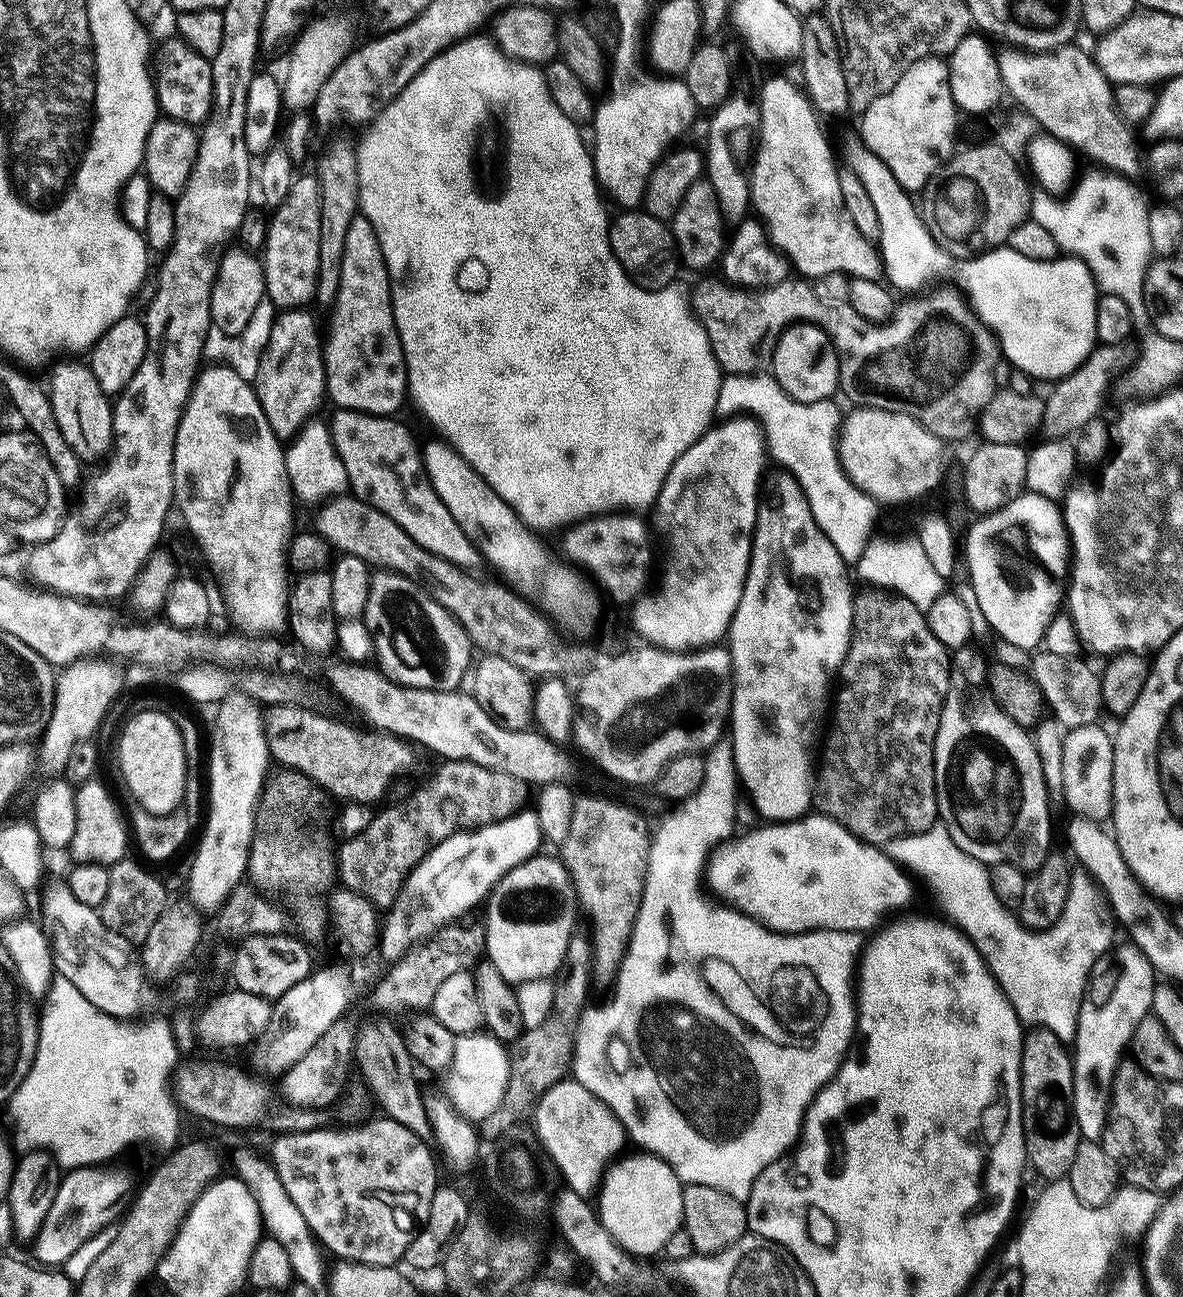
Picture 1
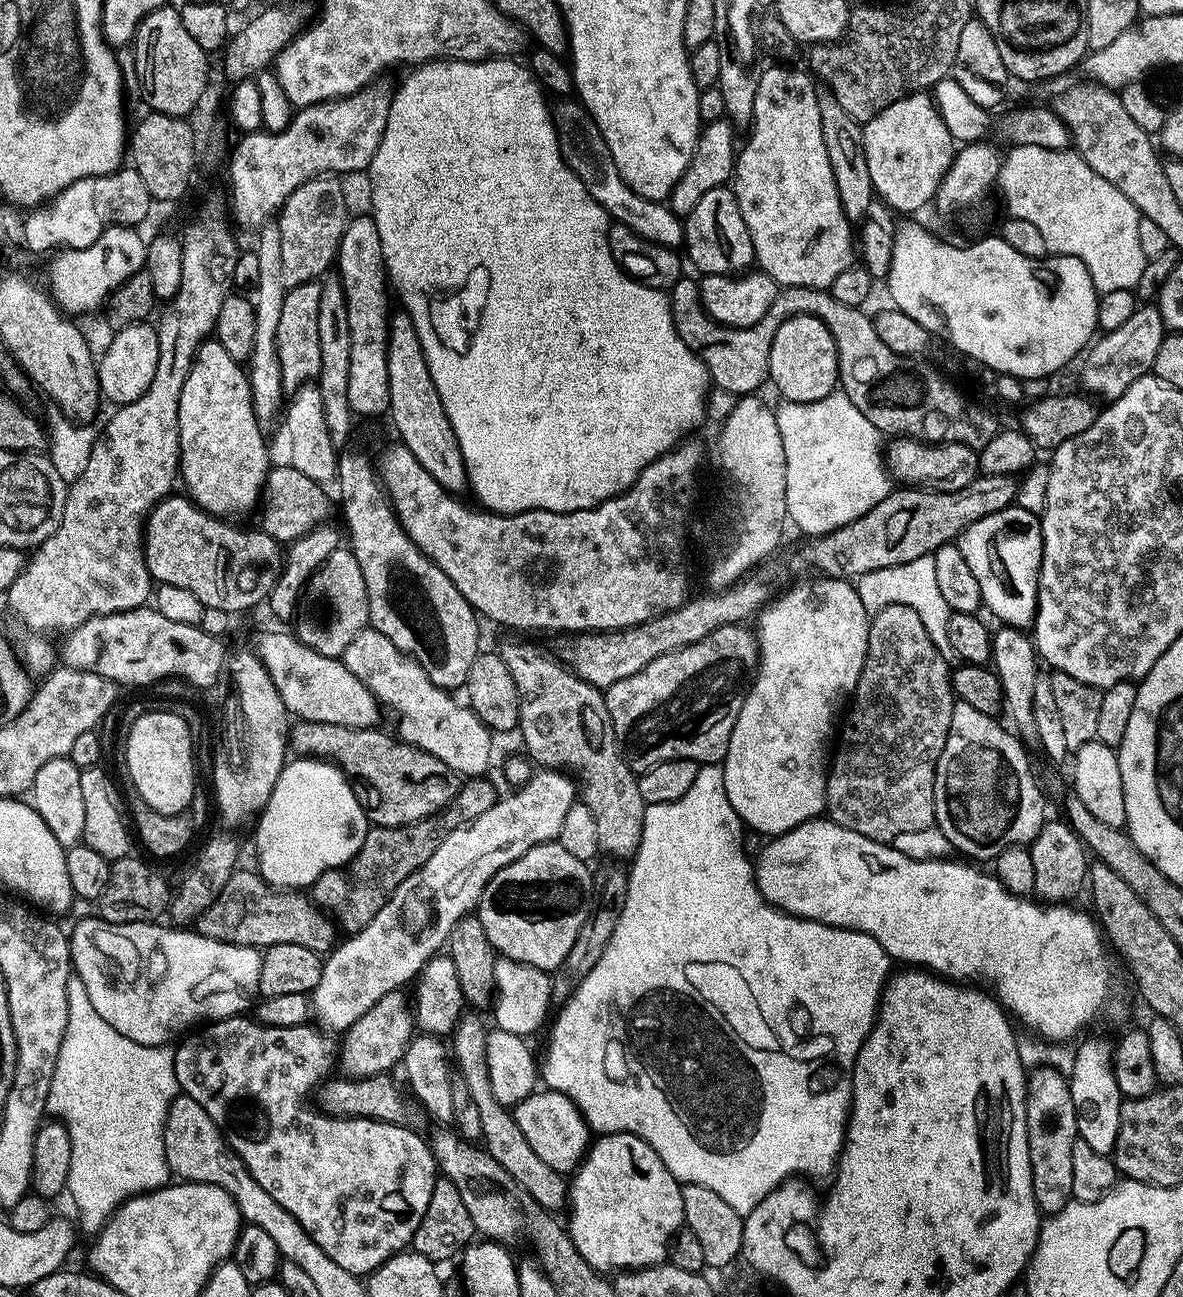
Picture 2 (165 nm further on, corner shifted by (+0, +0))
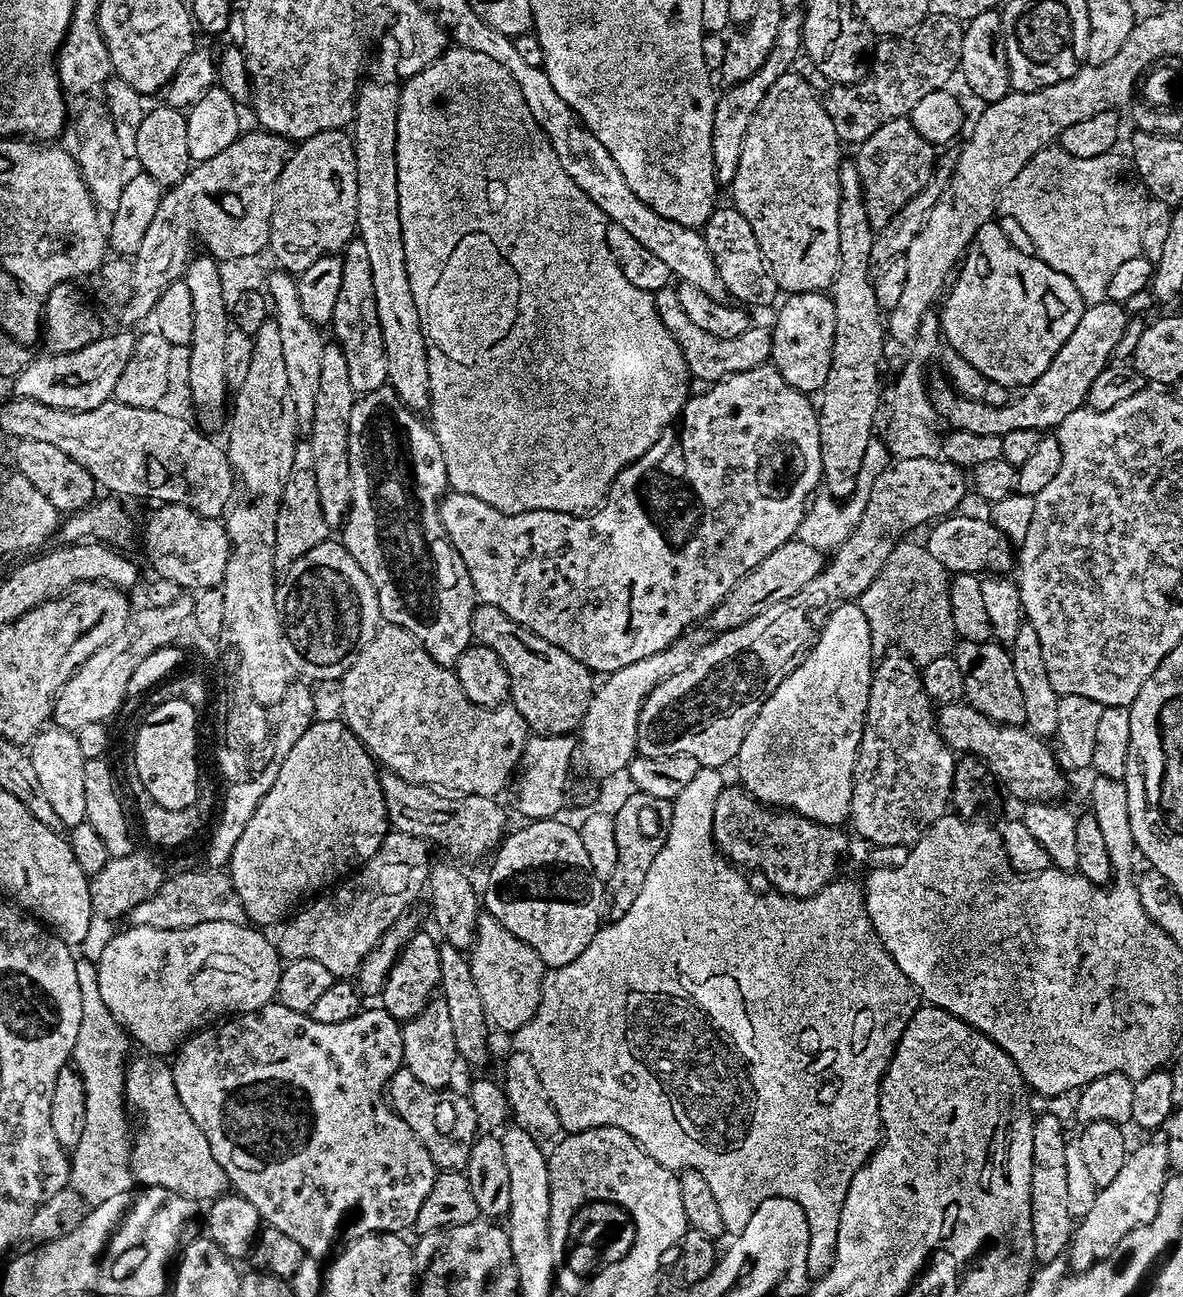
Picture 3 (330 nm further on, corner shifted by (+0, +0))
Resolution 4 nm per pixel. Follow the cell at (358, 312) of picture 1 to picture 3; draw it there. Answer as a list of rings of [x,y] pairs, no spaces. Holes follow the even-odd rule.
[[[359,238],[350,241],[342,252],[342,287],[338,289],[338,302],[334,302],[334,318],[330,325],[335,343],[340,345],[346,354],[346,367],[350,373],[350,386],[358,394],[373,392],[388,384],[388,363],[386,362],[386,346],[382,342],[382,326],[378,326],[378,306],[374,306],[374,282],[370,278],[370,261],[366,246],[362,246]]]

